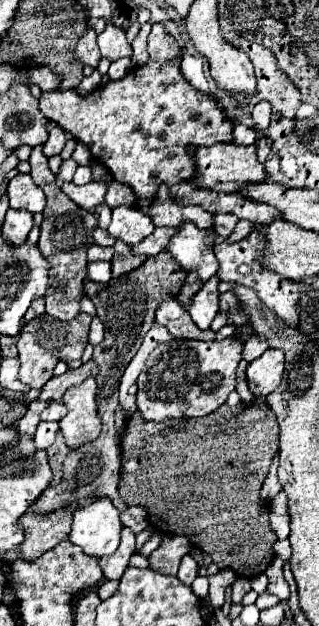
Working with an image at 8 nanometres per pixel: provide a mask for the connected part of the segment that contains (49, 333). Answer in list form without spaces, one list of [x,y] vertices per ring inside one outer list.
[[[80,313],[74,321],[50,321],[48,315],[42,319],[34,319],[28,325],[22,327],[22,333],[18,337],[18,359],[20,359],[20,373],[18,379],[32,389],[44,387],[46,381],[52,377],[52,369],[58,361],[70,363],[74,359],[80,359],[84,353],[84,347],[88,345],[88,331],[90,331],[92,317],[86,313]]]

